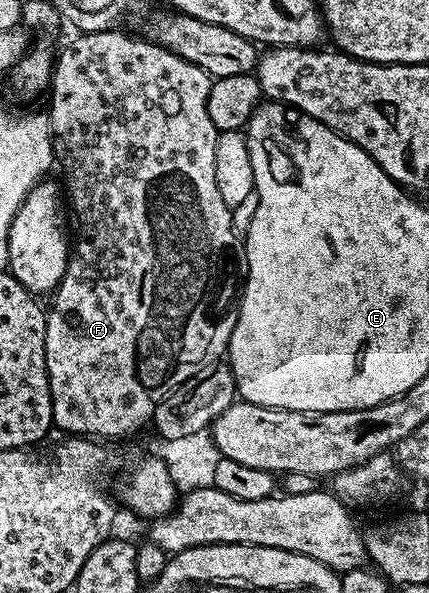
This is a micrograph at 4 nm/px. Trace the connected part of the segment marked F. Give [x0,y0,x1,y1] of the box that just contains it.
[46,31,240,441]

